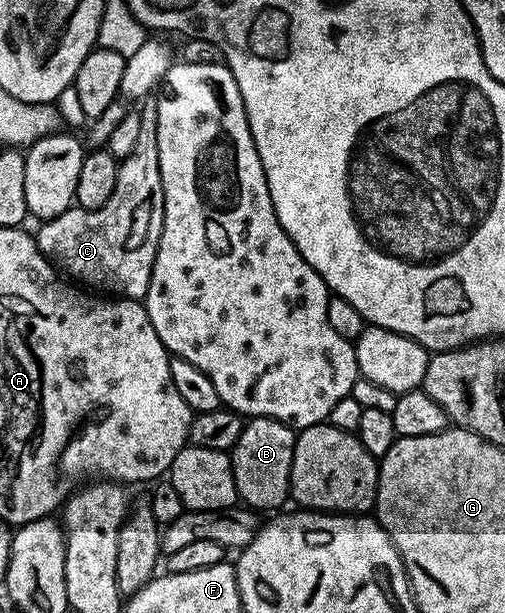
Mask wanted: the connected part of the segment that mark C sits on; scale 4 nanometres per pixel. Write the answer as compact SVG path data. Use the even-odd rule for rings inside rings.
M140 101L137 112L141 116L141 133L137 136L137 145L133 147L133 152L129 152L129 156L125 156L119 162L113 196L109 196L107 203L96 210L72 208L61 212L61 216L46 219L40 225L43 227L40 228L39 234L37 233L37 241L39 250L52 264L62 268L72 279L80 278L75 280L82 283L84 287L94 288L96 291L120 298L143 300L147 297L149 280L153 272L153 260L163 227L163 189L157 156L157 101Z

